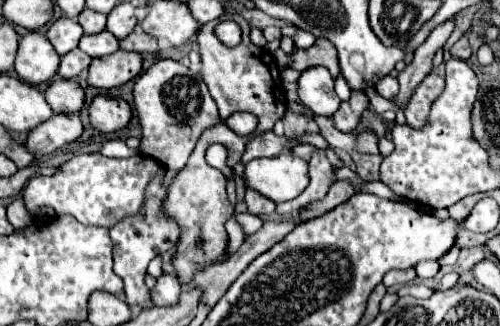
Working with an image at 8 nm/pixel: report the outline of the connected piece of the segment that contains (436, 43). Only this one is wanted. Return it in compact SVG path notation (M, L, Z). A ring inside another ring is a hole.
M455 16L449 18L449 20L445 20L443 24L439 24L439 26L429 34L429 38L415 50L413 62L407 64L407 66L399 72L397 80L399 80L399 86L401 86L401 88L399 88L399 94L395 96L395 104L397 104L399 108L405 106L405 102L407 102L409 96L411 96L411 92L417 88L417 84L431 72L431 60L433 60L435 52L445 46L445 42L447 42L447 38L451 36L453 28L455 28Z

